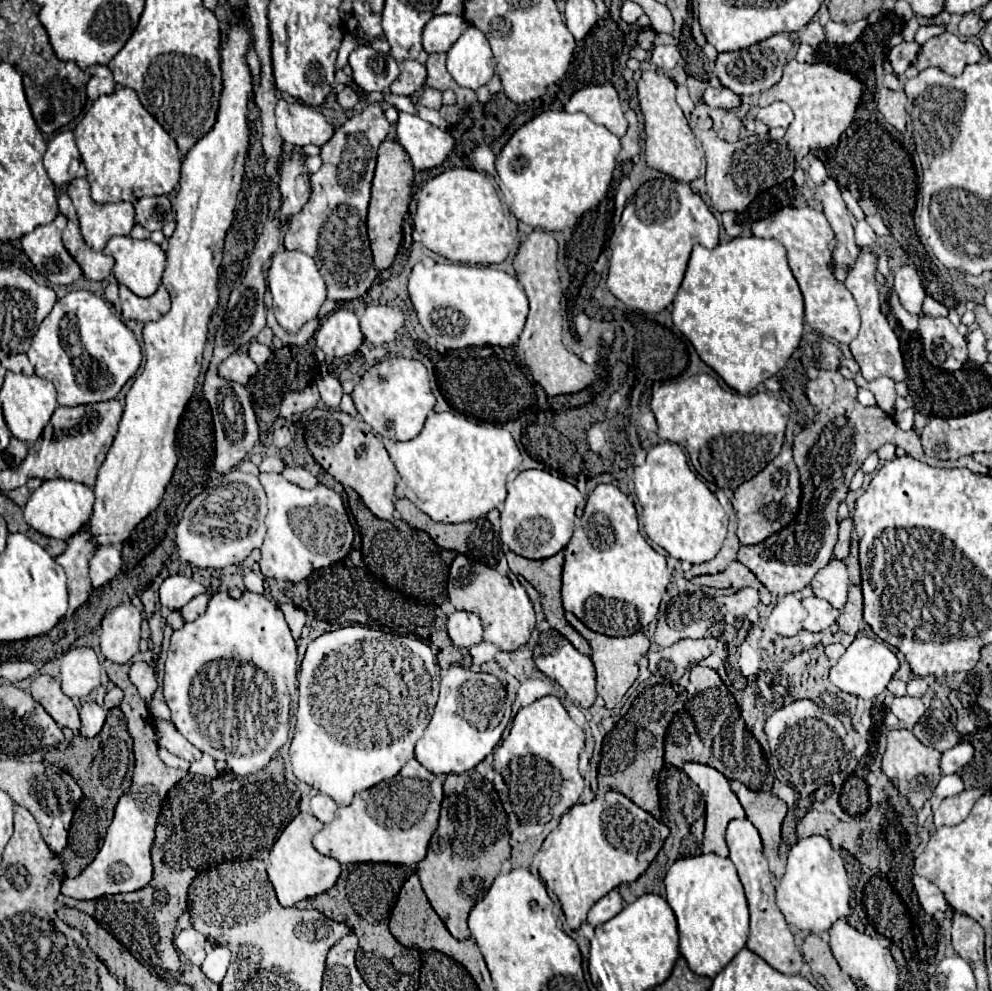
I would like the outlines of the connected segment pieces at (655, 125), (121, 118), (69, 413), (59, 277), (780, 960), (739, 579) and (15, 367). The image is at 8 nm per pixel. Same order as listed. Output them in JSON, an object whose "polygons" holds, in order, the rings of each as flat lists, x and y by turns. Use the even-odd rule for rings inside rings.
{"polygons":[[[645,70,637,82,637,96,641,112,643,112,643,122,645,126,645,157,649,167,657,169,679,182,693,182,695,178,701,176,705,156,699,146,699,140,693,136,693,130,687,124,687,118,683,116,683,110,675,102,675,84,671,82,669,76,659,74,655,70]],[[131,88,99,96,73,132,95,202,135,202,143,196,169,194,179,184,181,156,177,144,143,108]],[[107,400,85,406,59,406,49,424,45,426,41,438,29,448,27,458,17,466,17,472,27,478,65,478,73,482,81,482,85,486,95,486,97,470,105,460,107,450,113,444,117,434,117,426,123,414,123,406,119,400]],[[58,214,53,224,37,226,33,232,21,238,23,250,37,268,51,284,69,286,81,276,79,264,71,258,61,242,61,231,67,225,67,218]],[[745,818,745,820,731,820,727,828,727,846,729,846,729,858,733,860,741,884,745,888,745,896,749,902,749,912,751,912,751,934,747,940,747,948,751,952,757,952,767,964,773,964,779,972,785,974,797,974,803,966,803,956,801,950,793,942,793,934,789,930,789,924,785,922,785,916,775,904,775,886,773,878,767,866,767,858,763,856,763,844,757,828]],[[731,562,727,570,713,574,713,576,695,576,691,580,693,584,699,586,713,586,713,588,727,588,729,592,737,592,745,586,751,586,759,592,759,598,763,604,769,604,771,600,771,592,757,580,757,576,753,576,753,572,749,572,749,568,745,568,741,562]],[[15,354,15,356,9,356,3,366,11,372,21,372,21,374,33,374,33,366,27,358,27,354]]]}

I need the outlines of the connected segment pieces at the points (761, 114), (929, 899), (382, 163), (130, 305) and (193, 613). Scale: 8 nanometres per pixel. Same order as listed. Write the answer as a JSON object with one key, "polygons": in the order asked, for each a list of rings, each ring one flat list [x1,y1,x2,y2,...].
{"polygons":[[[773,102,757,112,757,120,767,124,769,128,775,128,775,126,787,128,793,122,793,110,785,102]],[[915,874,913,876,913,886,915,886,915,892,919,896,919,902,921,902,921,906,923,906,923,910,927,914,935,914,939,910,941,912,947,912,949,910,949,904,945,900,943,892,933,882,929,882,927,878]],[[385,140,379,148,377,156,377,168,375,168,375,178,373,178,373,188,371,188,371,204,369,204,369,216,367,216,367,228,369,228,369,240,371,240,371,250,373,250,373,262,377,270,385,270,393,264,395,254,401,246,403,240,403,216,407,214,409,202,413,194,413,164,397,144,397,140]],[[121,284,119,286,119,300,121,300,123,316,139,320,139,322,159,320,171,308,171,300,169,300,165,286,159,286,159,290,153,296,141,298,141,296,135,296,127,286]],[[197,594,193,600,189,600,189,602,181,608,183,620,185,620,185,622,191,622,191,620,199,618,199,616,207,610,207,602,209,602,209,596,207,596,207,594]]]}

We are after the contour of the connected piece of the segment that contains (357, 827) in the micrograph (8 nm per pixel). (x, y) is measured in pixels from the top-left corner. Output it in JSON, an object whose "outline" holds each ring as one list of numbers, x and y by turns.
{"outline":[[413,758,397,776,355,794,349,806,339,808,335,820,313,836,313,846,317,852,335,858,341,864,389,862,417,866,417,862,425,858,429,840,437,828,441,800,443,780]]}

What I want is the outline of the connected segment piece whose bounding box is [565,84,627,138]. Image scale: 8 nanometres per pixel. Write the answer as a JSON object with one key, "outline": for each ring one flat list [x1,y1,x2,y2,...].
{"outline":[[589,84,575,92,565,104,567,112,585,112,595,124,605,126,615,136,623,136,627,132,627,120,621,110,619,96,611,84]]}

